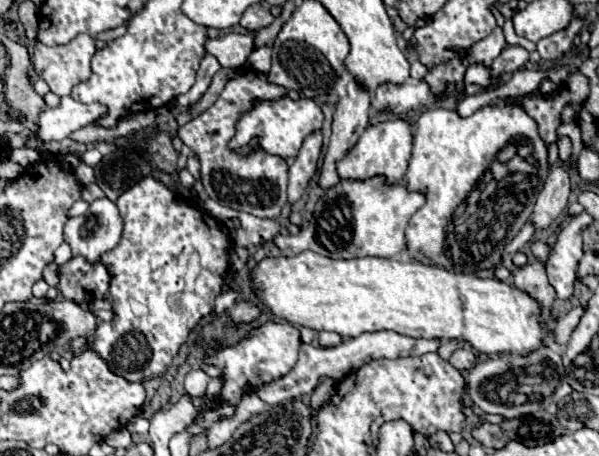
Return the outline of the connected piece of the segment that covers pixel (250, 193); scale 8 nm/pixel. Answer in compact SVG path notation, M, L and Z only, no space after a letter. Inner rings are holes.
M251 66L241 68L241 74L229 78L217 102L207 108L203 114L187 122L179 128L179 138L191 152L197 156L201 164L203 188L207 196L223 206L233 210L243 210L259 218L279 218L281 208L287 204L287 164L283 158L267 154L259 148L259 138L253 138L249 144L253 152L237 154L227 144L235 136L235 126L243 114L247 114L255 102L263 100L279 100L287 94L287 90L279 84L267 80L267 74L253 70Z

